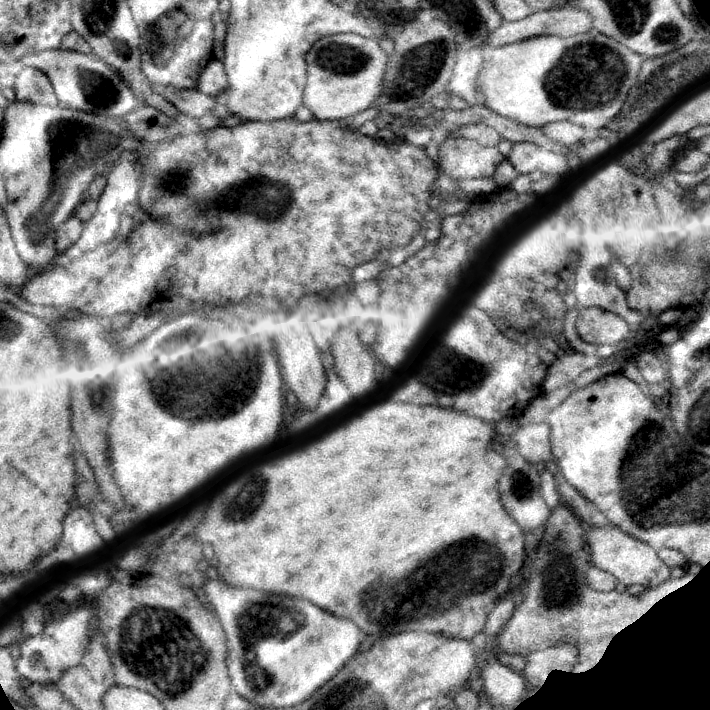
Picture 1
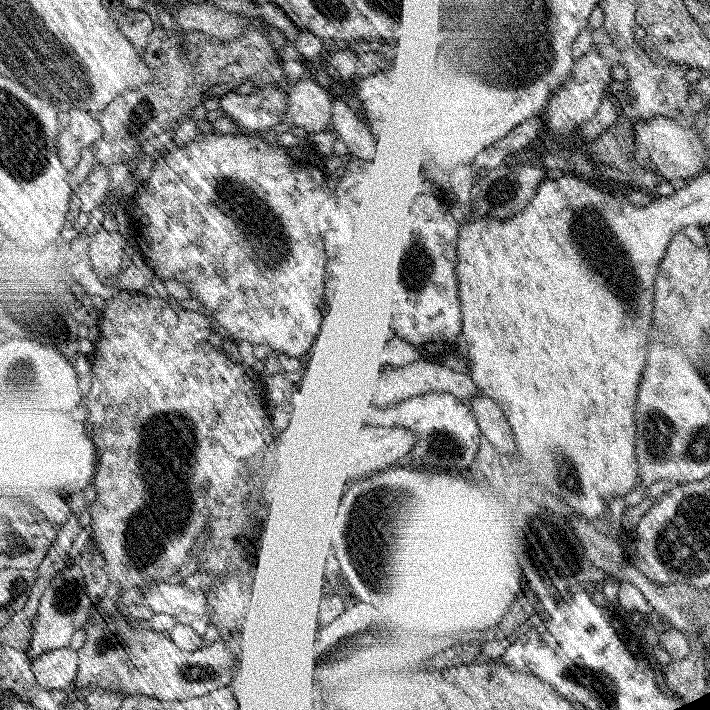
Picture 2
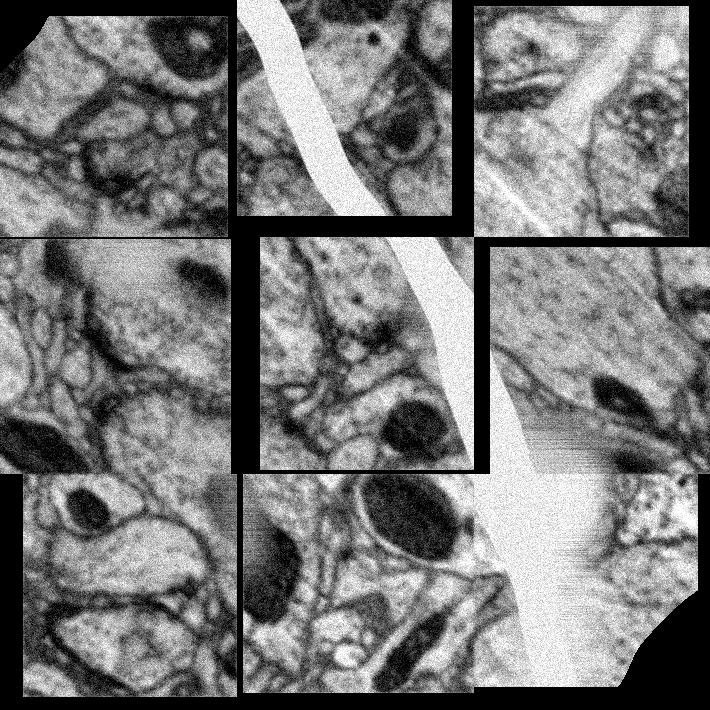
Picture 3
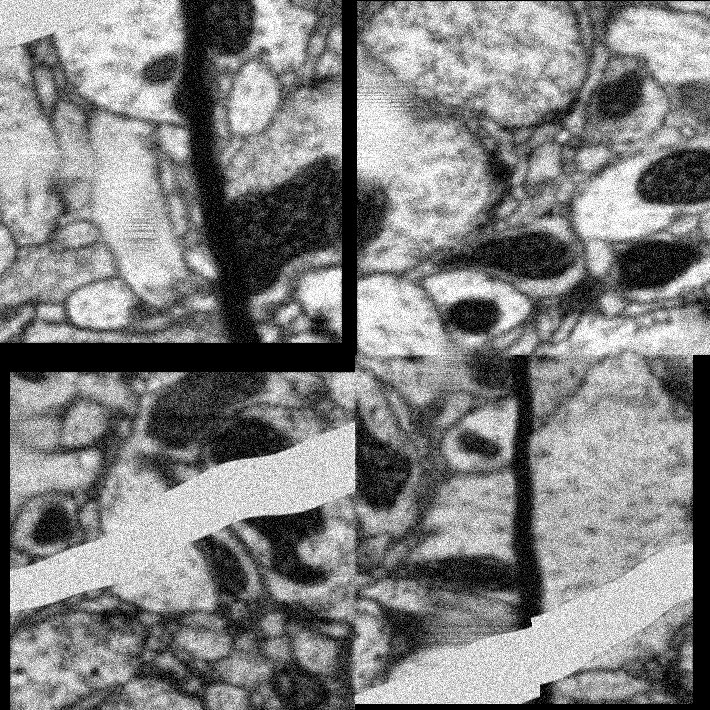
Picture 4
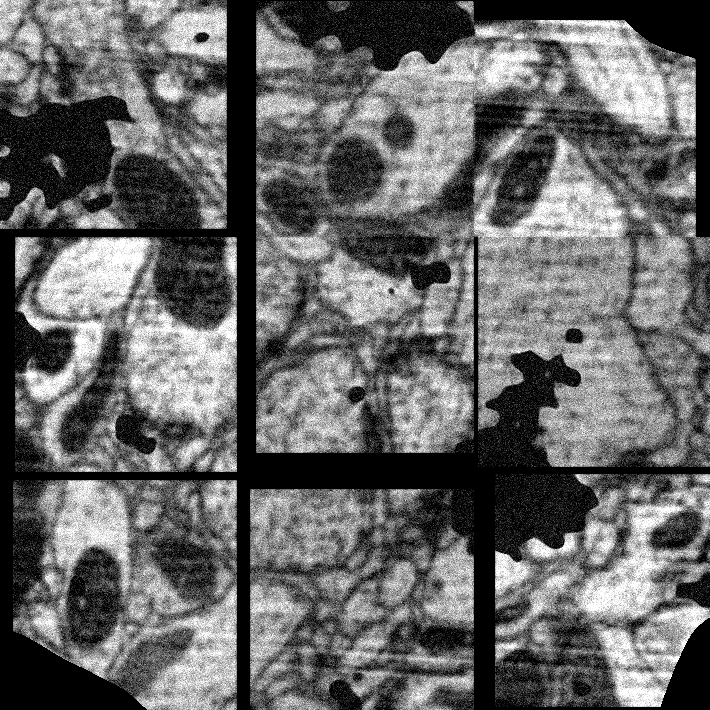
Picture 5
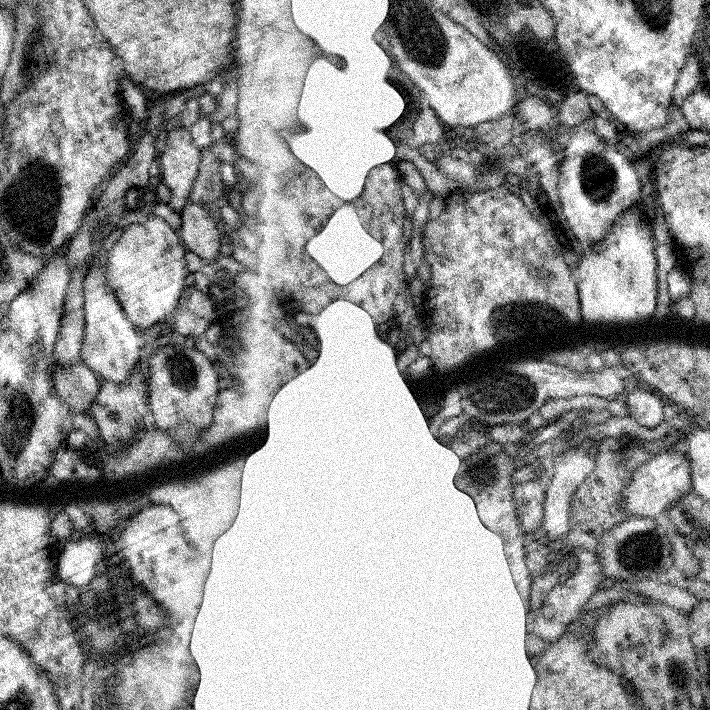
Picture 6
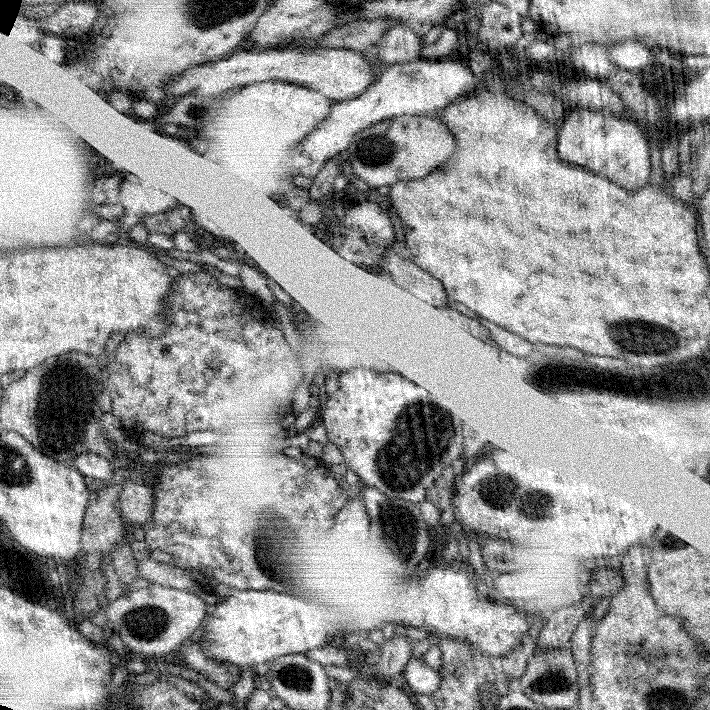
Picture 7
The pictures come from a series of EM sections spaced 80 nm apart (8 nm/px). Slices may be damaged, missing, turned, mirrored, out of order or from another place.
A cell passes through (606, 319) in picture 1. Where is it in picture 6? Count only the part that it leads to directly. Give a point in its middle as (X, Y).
(200, 234)

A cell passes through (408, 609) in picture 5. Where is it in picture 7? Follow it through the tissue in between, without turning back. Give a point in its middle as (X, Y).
(142, 194)

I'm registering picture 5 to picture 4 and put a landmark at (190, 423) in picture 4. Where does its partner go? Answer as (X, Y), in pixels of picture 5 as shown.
(557, 647)

